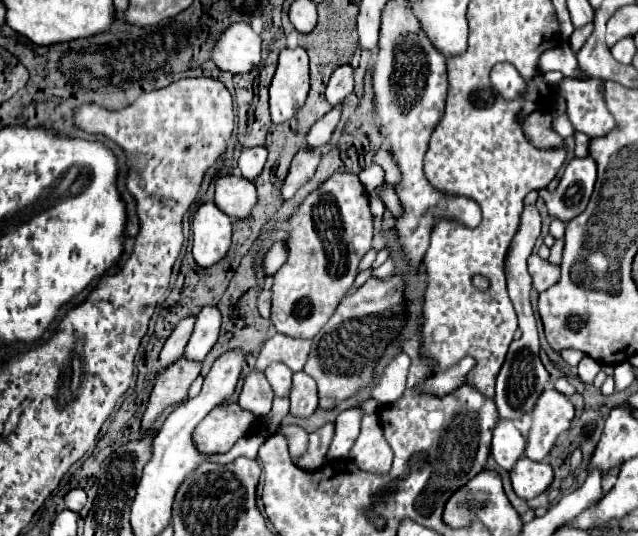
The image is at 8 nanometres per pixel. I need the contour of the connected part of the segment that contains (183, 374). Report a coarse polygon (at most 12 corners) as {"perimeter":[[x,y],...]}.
{"perimeter":[[179,360],[157,374],[141,430],[187,398],[201,364]]}

